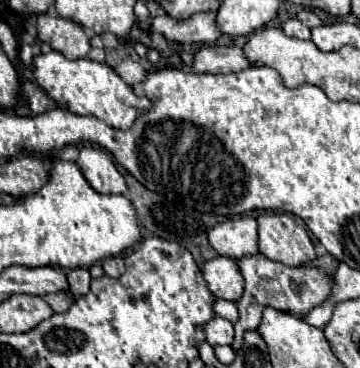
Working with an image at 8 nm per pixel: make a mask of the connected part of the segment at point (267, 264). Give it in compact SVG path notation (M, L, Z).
M252 255L252 257L242 257L238 261L238 267L244 275L244 295L240 297L238 311L240 311L240 321L234 325L236 329L236 337L232 343L232 349L238 351L242 347L242 337L246 331L250 329L258 329L260 319L262 319L262 311L266 307L274 307L280 311L290 311L294 315L304 315L308 313L312 307L320 305L332 289L332 281L328 279L328 275L322 269L316 267L288 267L284 263L276 263L264 255Z

